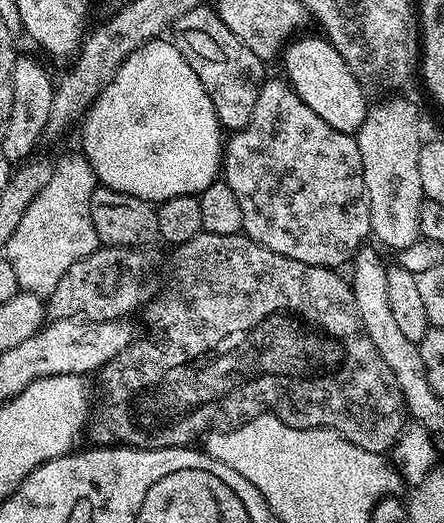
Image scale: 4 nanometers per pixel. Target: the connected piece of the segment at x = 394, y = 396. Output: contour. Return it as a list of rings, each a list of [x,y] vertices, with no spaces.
[[[201,231],[198,235],[194,235],[194,239],[190,239],[186,243],[175,246],[172,252],[172,266],[169,267],[168,273],[172,278],[168,281],[168,290],[164,294],[153,296],[152,300],[143,306],[142,314],[144,313],[144,321],[148,324],[148,337],[133,340],[132,344],[128,345],[124,351],[118,355],[114,355],[112,359],[107,361],[103,368],[99,370],[98,378],[100,377],[100,414],[95,414],[94,425],[96,421],[96,429],[100,433],[108,432],[113,437],[113,442],[119,443],[124,447],[134,449],[171,449],[173,447],[188,447],[196,441],[203,438],[209,433],[219,433],[229,429],[237,429],[239,425],[244,425],[250,419],[261,417],[263,413],[271,413],[272,416],[282,419],[290,427],[298,427],[299,429],[332,429],[335,433],[341,433],[343,437],[350,443],[354,443],[358,447],[362,447],[366,451],[374,451],[375,453],[387,454],[392,446],[398,440],[399,435],[406,426],[406,410],[404,408],[404,397],[400,393],[400,388],[396,386],[394,375],[390,371],[390,367],[386,365],[382,359],[382,355],[378,353],[374,347],[374,343],[370,343],[370,339],[366,335],[366,331],[360,326],[360,316],[356,310],[354,303],[354,295],[352,294],[352,286],[347,280],[344,281],[339,277],[339,272],[336,269],[327,269],[321,265],[311,265],[310,263],[298,263],[298,259],[286,259],[286,255],[278,255],[274,251],[270,251],[266,247],[262,247],[254,239],[250,239],[243,232],[235,233],[234,235],[214,235],[213,233],[205,233]]]

